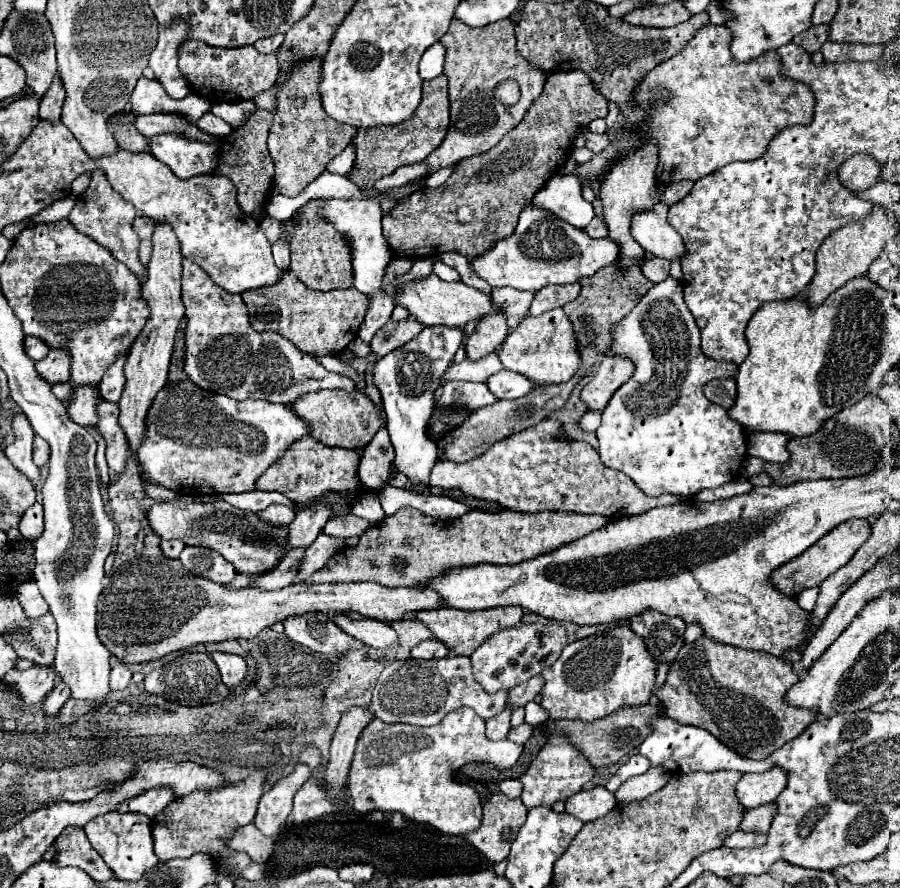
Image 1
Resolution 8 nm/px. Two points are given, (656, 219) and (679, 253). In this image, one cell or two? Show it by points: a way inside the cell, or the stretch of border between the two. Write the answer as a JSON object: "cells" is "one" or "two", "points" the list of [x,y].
{"cells":"one","points":[[657,241]]}

